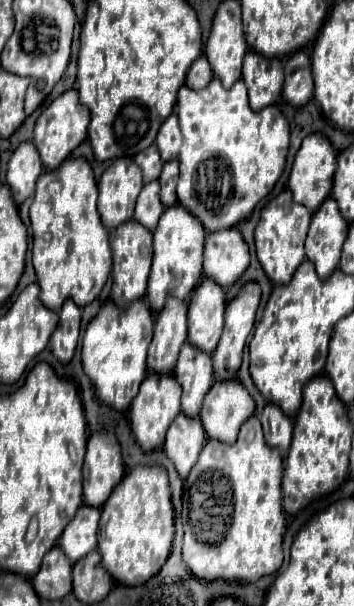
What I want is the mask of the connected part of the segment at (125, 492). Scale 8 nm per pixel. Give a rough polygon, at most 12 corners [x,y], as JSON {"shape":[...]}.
{"shape":[[129,470],[101,508],[111,578],[145,584],[171,554],[167,472]]}

